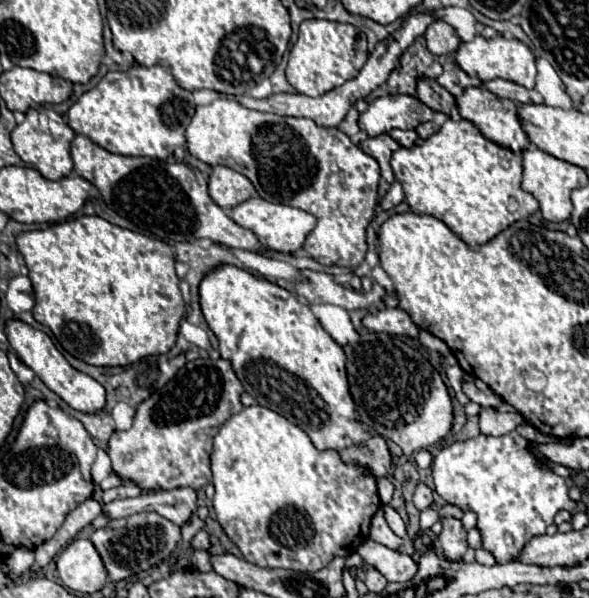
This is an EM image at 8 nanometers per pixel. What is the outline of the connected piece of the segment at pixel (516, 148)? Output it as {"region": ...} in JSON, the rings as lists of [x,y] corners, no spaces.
{"region":[[[473,87],[473,89],[467,89],[463,95],[457,97],[457,109],[459,109],[459,115],[463,119],[471,121],[489,141],[511,149],[515,155],[521,155],[521,151],[529,149],[529,137],[521,127],[517,103],[507,101],[507,99],[499,99],[499,97],[495,97],[493,93],[489,93],[485,89]]]}

